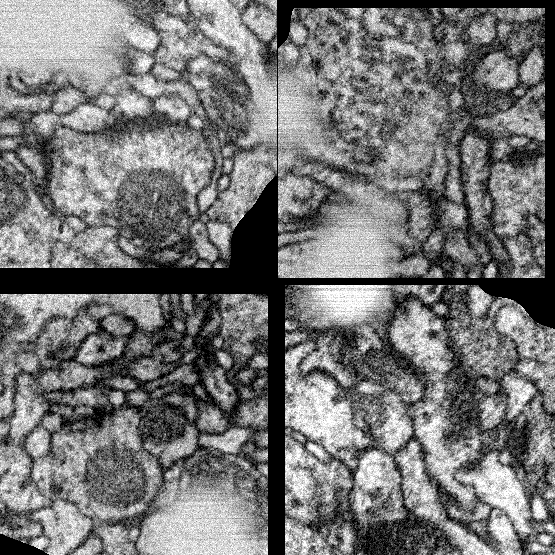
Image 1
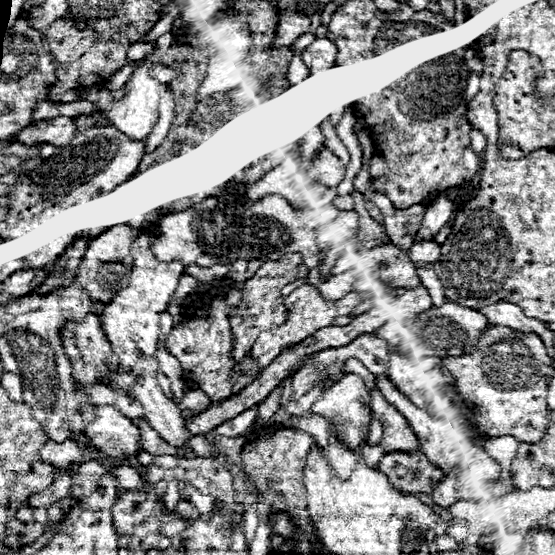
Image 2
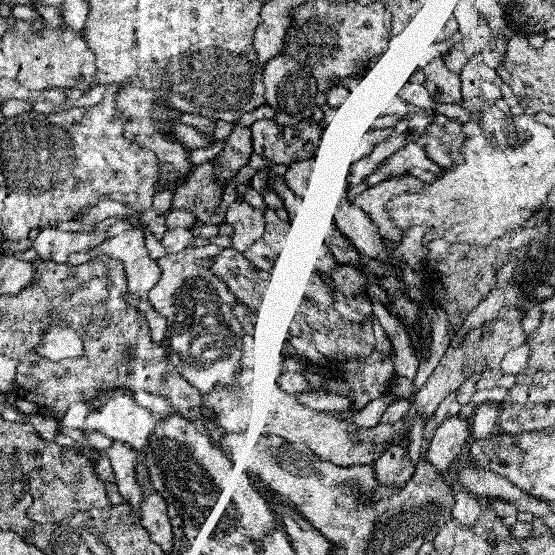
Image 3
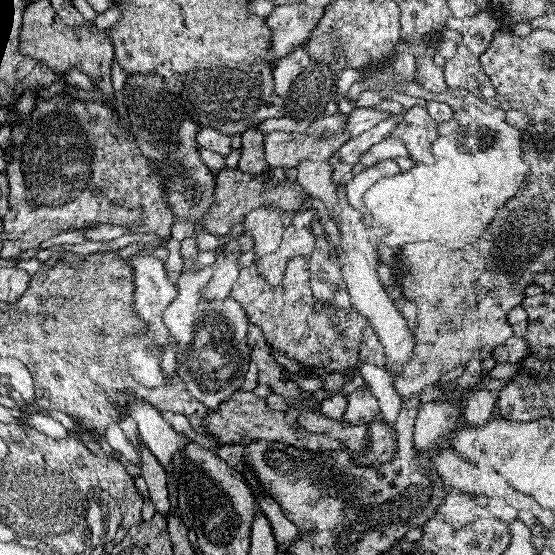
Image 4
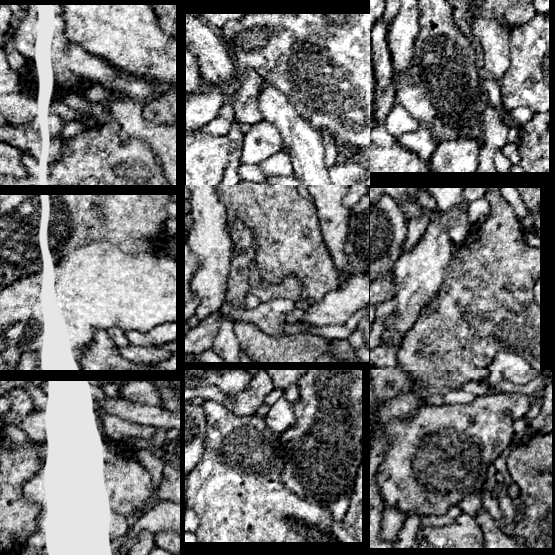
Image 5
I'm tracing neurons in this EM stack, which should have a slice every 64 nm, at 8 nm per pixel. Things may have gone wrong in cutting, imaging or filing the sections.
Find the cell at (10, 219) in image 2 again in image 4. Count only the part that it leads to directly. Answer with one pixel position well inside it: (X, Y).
(220, 508)

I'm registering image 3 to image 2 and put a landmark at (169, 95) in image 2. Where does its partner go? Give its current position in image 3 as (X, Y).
(96, 397)

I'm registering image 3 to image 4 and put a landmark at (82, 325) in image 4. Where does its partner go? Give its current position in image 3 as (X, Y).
(80, 319)

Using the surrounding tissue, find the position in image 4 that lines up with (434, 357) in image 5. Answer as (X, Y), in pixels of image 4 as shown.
(93, 273)

